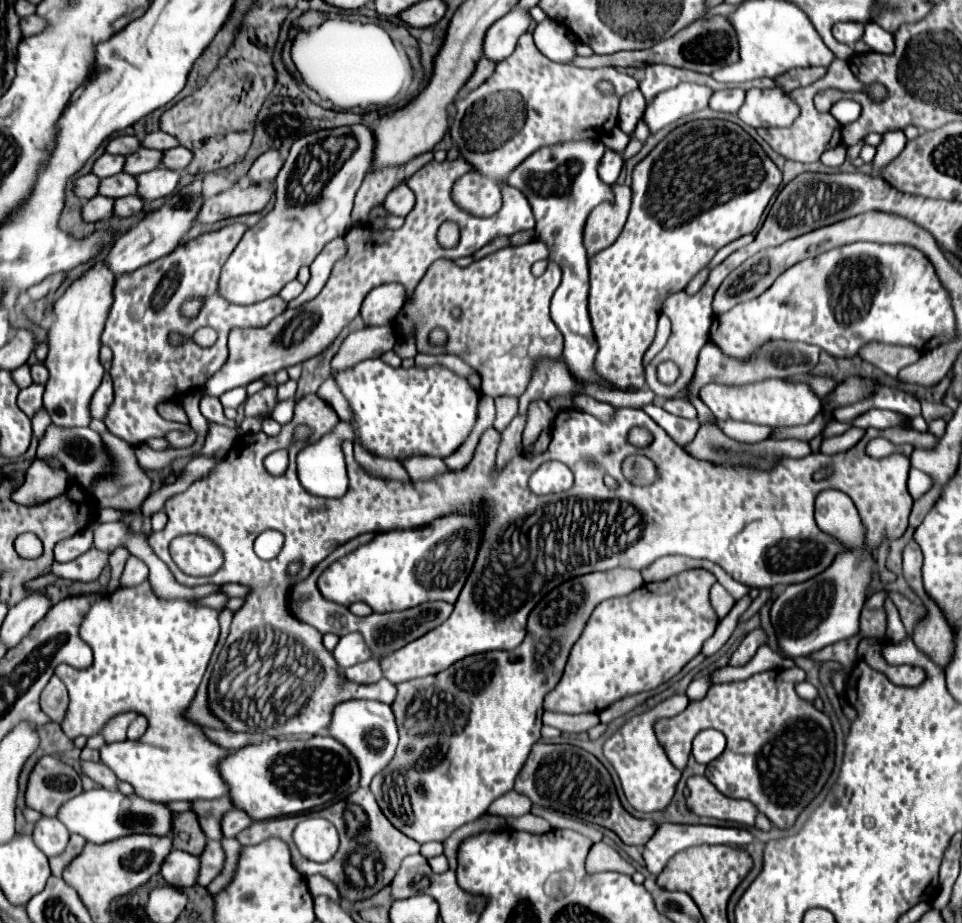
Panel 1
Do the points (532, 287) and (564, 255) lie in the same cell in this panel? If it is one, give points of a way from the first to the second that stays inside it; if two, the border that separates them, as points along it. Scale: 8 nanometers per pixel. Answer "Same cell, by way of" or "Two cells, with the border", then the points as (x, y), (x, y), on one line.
Two cells, with the border (541, 240), (548, 245), (550, 251), (549, 261), (557, 262), (562, 269), (561, 284), (554, 292), (551, 308)

